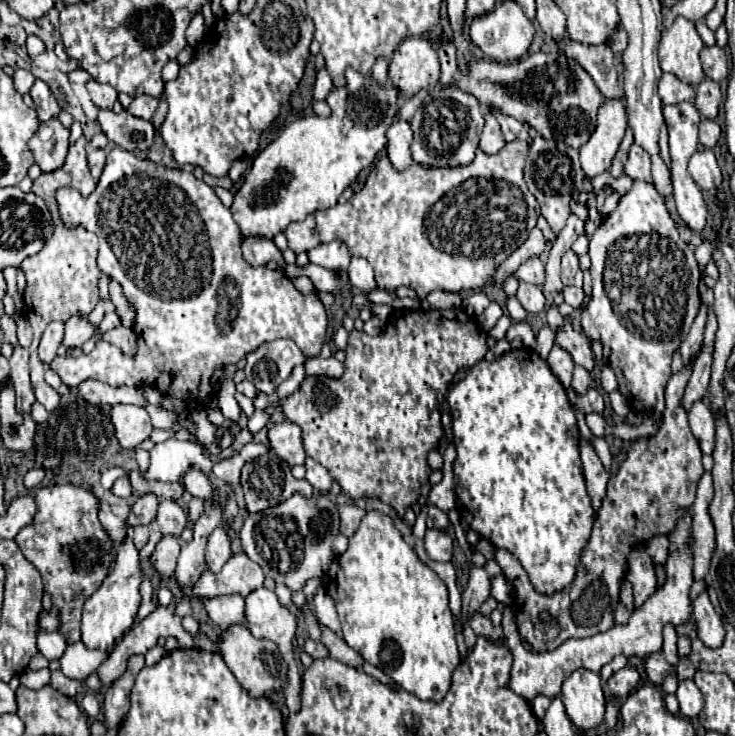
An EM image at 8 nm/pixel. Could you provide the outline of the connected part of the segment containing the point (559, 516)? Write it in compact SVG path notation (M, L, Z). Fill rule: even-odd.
M520 348L502 354L494 362L480 360L474 364L464 380L450 386L446 398L458 450L454 486L460 516L496 548L506 548L516 556L540 594L550 596L570 588L592 532L594 508L584 482L576 414L564 386L552 374L546 360L530 348Z

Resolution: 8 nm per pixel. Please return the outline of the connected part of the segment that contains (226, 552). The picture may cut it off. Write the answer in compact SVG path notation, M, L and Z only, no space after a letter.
M218 526L210 536L208 536L208 544L206 544L206 554L204 554L204 560L206 560L206 570L210 572L220 572L220 568L224 566L224 562L232 556L232 550L230 550L230 538L228 534Z

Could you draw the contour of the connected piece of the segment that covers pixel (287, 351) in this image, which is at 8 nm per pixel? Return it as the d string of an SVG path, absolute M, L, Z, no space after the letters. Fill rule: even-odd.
M288 338L264 342L246 356L246 380L250 380L258 390L270 394L304 360L306 356Z

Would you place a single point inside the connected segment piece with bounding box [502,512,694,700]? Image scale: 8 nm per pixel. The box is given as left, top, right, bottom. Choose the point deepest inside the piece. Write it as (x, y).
(532, 673)

